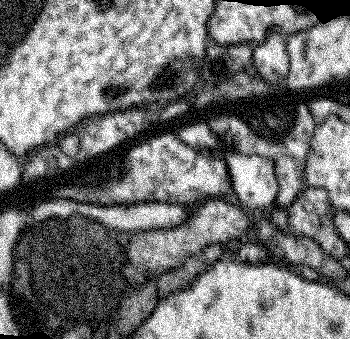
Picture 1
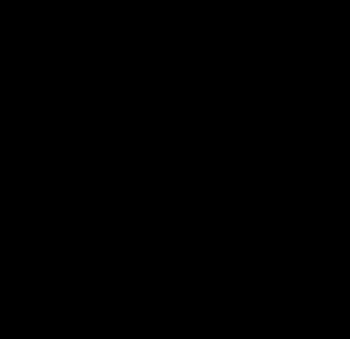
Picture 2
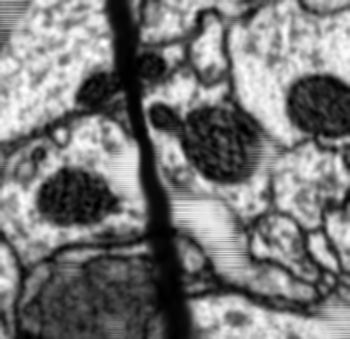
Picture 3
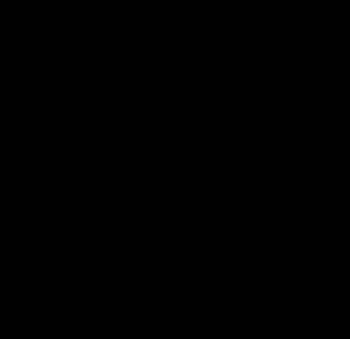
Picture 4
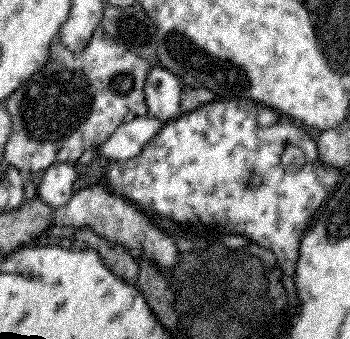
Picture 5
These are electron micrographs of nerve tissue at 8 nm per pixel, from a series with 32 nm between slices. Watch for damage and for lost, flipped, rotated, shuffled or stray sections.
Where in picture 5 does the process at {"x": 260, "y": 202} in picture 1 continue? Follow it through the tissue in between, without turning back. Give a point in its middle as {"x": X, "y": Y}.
{"x": 54, "y": 188}

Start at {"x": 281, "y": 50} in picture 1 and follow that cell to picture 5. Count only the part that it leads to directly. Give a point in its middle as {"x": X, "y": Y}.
{"x": 86, "y": 6}

